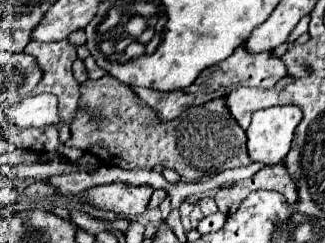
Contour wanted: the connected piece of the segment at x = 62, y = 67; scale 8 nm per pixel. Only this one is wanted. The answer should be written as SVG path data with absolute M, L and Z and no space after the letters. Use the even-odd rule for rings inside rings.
M69 38L59 40L59 42L35 42L31 40L25 46L25 52L35 56L41 70L43 78L39 86L31 92L31 96L51 92L59 98L59 112L61 120L65 124L71 124L77 112L77 102L79 102L79 88L81 84L73 78L71 64L77 58L77 46L69 42Z

